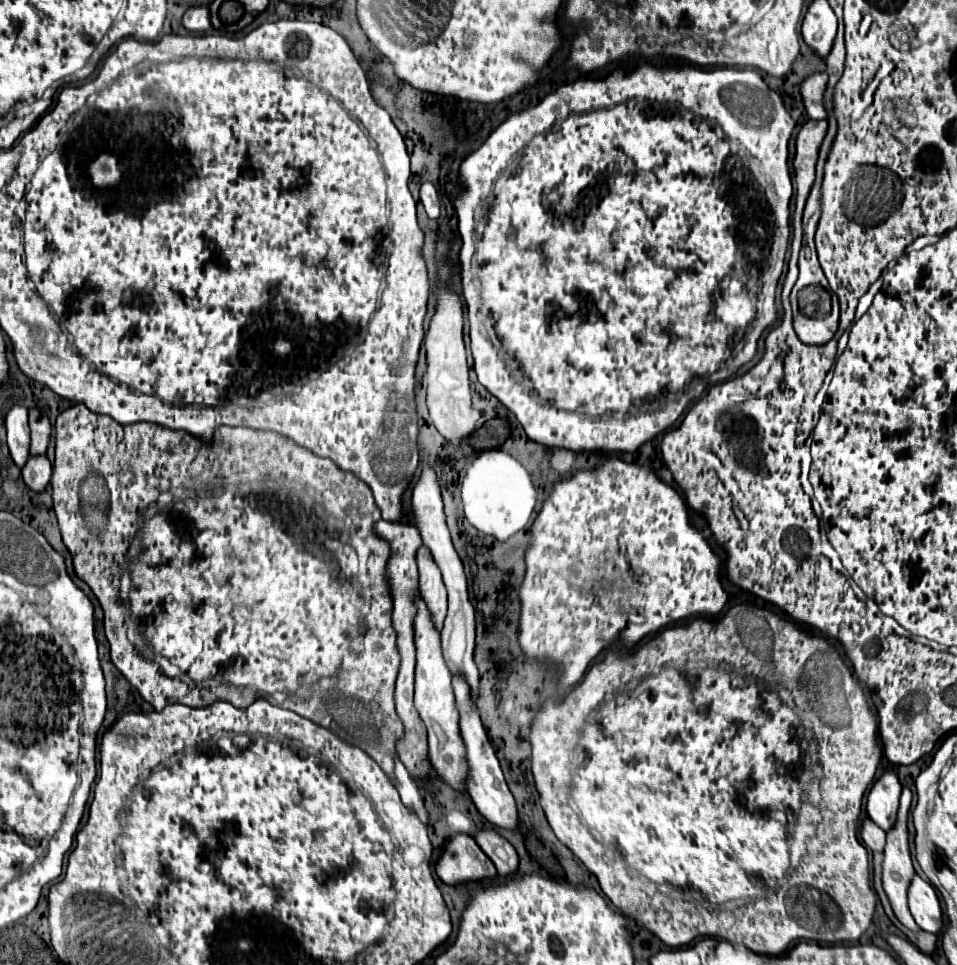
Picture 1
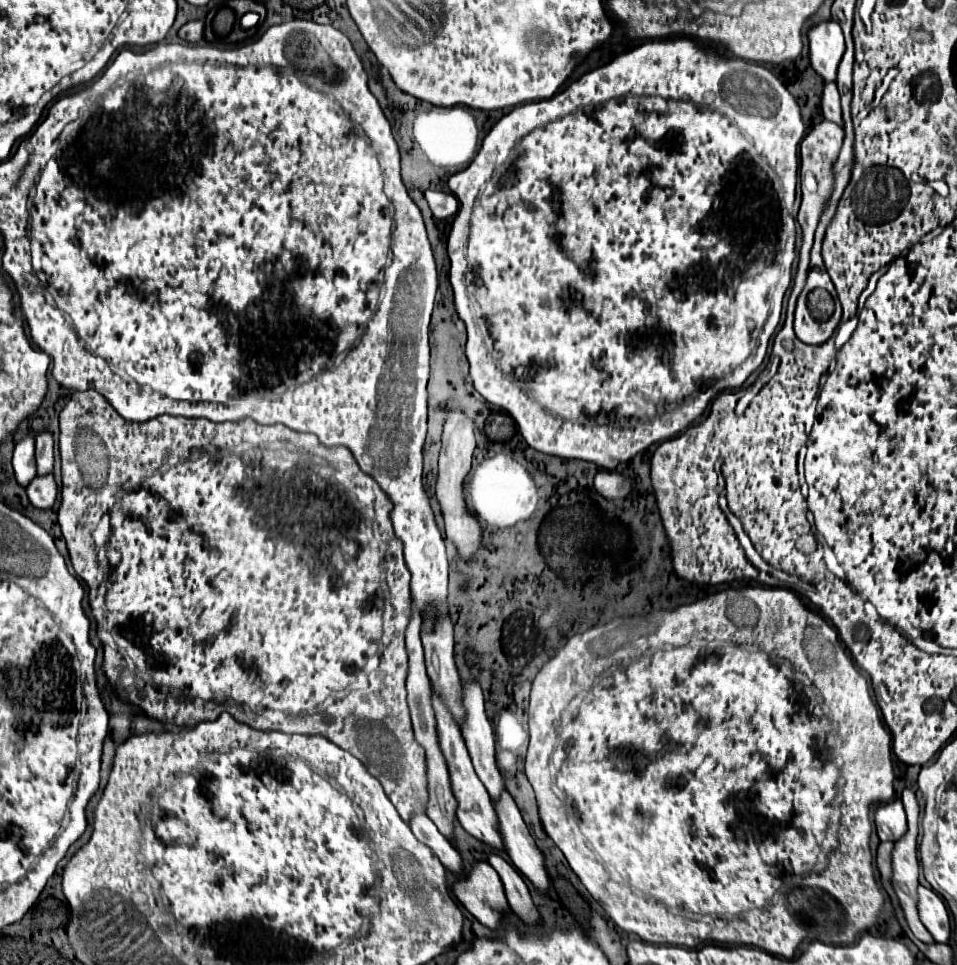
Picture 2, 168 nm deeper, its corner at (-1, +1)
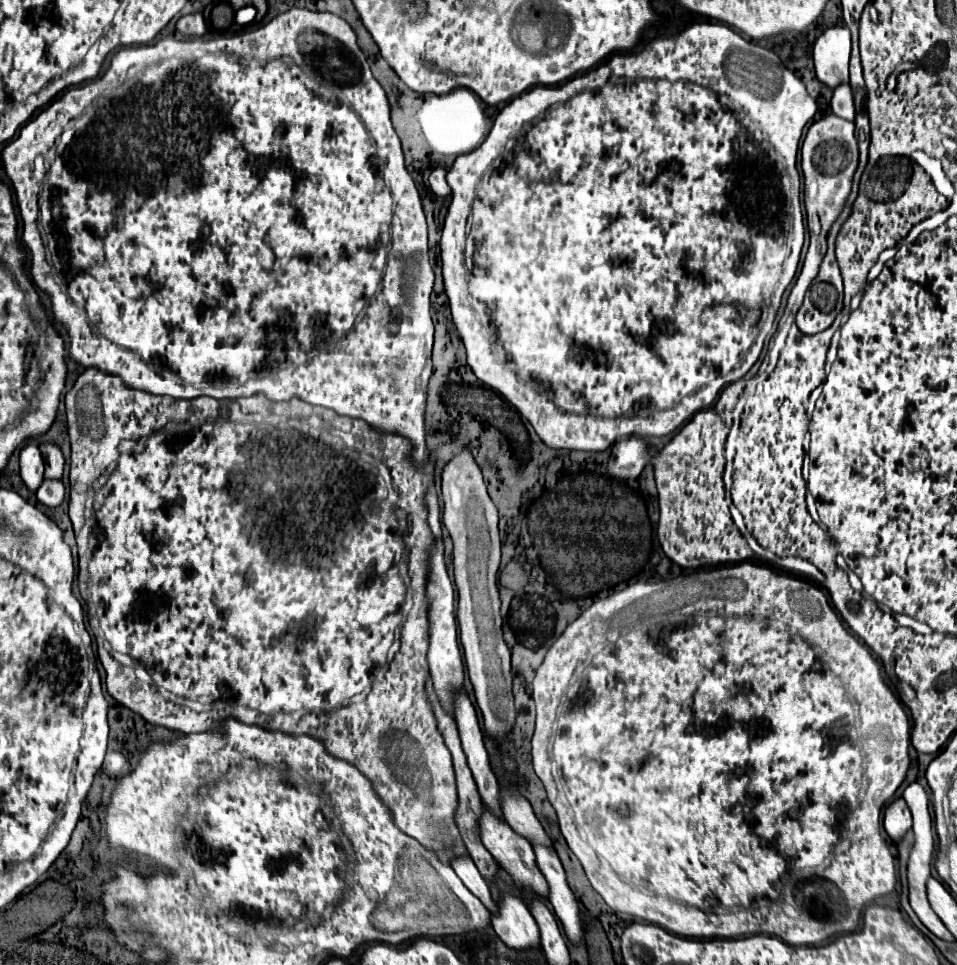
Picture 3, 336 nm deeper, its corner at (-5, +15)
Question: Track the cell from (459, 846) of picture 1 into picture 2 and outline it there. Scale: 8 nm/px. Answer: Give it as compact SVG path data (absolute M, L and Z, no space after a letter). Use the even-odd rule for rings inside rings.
M476 862L472 872L456 882L454 894L464 908L490 930L498 930L504 916L510 914L502 880L488 862Z

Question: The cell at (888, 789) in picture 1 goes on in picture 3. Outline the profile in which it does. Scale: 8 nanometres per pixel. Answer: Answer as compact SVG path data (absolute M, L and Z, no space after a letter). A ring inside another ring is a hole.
M898 798L886 806L884 828L892 840L900 840L912 828L912 814L904 798Z

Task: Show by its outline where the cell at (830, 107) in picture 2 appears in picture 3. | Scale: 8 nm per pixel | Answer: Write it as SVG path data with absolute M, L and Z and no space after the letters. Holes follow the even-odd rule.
M844 82L844 84L838 84L834 88L834 96L832 96L832 112L844 120L854 120L854 102L852 102L852 90L850 86Z

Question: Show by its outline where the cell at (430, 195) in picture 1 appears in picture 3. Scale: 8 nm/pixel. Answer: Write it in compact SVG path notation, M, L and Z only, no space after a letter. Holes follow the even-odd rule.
M436 168L430 174L430 188L436 196L448 196L450 194L450 186L446 182L446 170L444 168Z

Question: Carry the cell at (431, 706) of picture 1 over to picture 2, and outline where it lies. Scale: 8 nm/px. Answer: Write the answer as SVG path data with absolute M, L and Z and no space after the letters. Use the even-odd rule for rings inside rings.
M432 696L432 706L436 710L436 720L438 720L438 734L440 734L440 746L442 746L442 752L446 756L446 762L448 762L448 770L450 770L450 780L452 780L452 790L454 790L454 796L458 800L458 822L462 824L462 828L474 836L476 840L480 840L482 844L494 848L494 850L500 850L500 852L506 852L504 850L504 840L500 836L500 828L498 828L498 818L496 818L496 812L494 812L494 806L492 806L492 800L488 796L488 790L484 788L484 784L480 782L480 778L476 778L476 772L472 768L472 760L468 758L468 750L464 746L464 738L462 738L462 732L458 730L458 724L454 722L452 714L446 710L444 702L440 696Z

